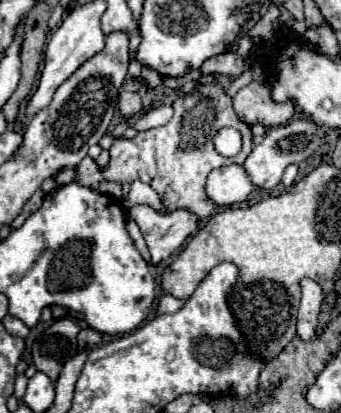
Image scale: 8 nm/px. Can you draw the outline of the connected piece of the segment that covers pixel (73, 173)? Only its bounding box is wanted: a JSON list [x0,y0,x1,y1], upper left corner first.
[52,166,78,186]

